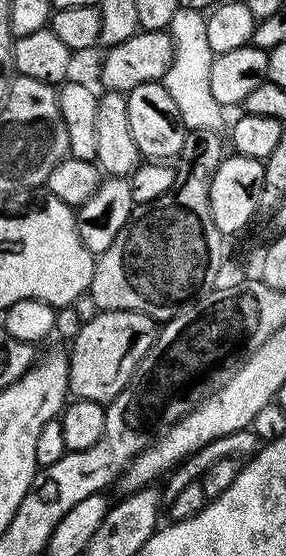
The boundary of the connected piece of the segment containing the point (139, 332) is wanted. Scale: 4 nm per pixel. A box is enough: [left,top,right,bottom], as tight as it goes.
[68,309,159,403]

